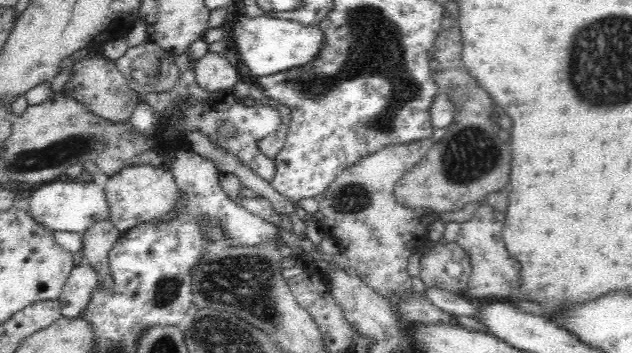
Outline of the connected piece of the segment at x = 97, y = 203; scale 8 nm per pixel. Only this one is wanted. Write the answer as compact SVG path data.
M59 178L55 182L44 184L26 200L29 217L37 223L44 224L48 231L68 231L84 233L92 225L109 220L110 207L104 192L104 187L94 183L89 178L68 180Z

